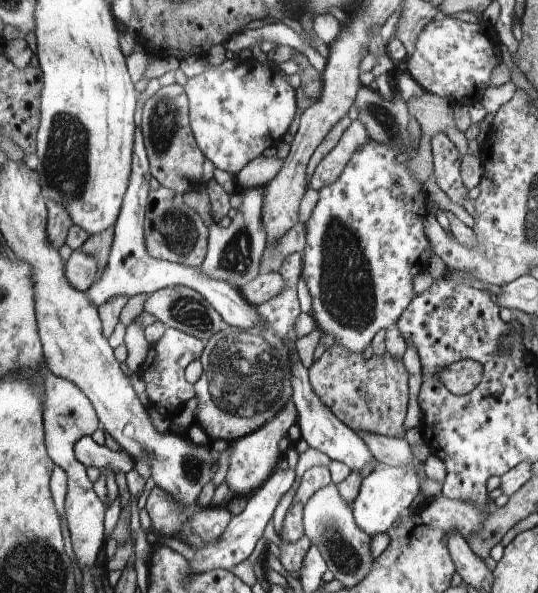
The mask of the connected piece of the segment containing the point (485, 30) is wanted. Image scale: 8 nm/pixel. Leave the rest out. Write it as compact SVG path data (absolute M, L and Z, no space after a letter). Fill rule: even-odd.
M439 16L428 20L419 33L414 52L403 62L403 66L426 92L447 99L454 108L474 106L481 101L484 90L492 81L492 71L500 63L500 45L493 26L482 17Z

